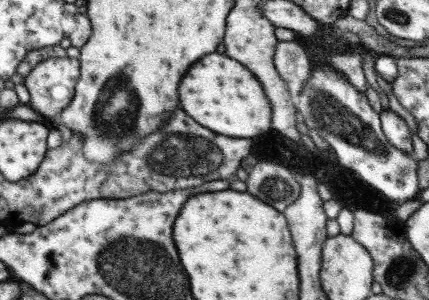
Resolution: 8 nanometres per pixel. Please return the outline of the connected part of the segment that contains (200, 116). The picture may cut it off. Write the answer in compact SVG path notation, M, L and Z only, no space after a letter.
M212 53L190 67L180 81L180 107L202 127L228 137L250 138L272 129L270 101L264 95L260 81L238 61Z

